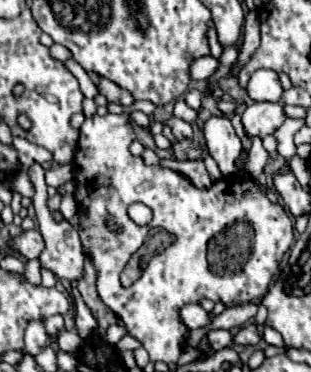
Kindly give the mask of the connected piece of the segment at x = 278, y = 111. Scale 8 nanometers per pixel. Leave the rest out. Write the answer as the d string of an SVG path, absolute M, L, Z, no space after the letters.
M254 102L242 112L242 126L246 136L264 138L284 122L284 110L278 102Z

